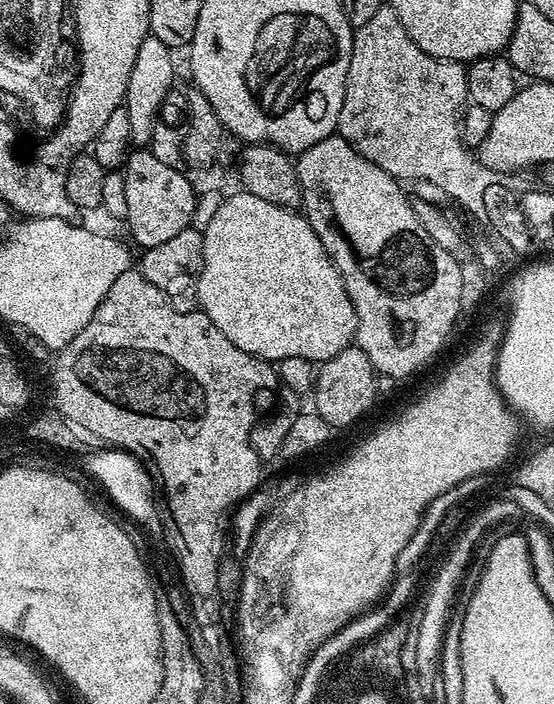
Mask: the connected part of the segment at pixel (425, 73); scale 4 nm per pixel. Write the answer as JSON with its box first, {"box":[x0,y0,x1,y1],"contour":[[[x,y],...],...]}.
{"box":[338,2,484,218],"contour":[[[387,2],[381,3],[380,8],[374,10],[374,18],[370,18],[370,22],[359,25],[359,27],[353,31],[350,70],[346,74],[346,94],[342,98],[338,134],[351,148],[358,150],[358,154],[362,154],[362,158],[374,162],[374,166],[382,166],[382,170],[386,170],[386,174],[390,174],[394,179],[401,182],[429,180],[434,186],[438,186],[443,190],[445,197],[447,197],[449,201],[457,200],[473,218],[479,218],[484,212],[484,196],[476,196],[472,193],[472,168],[474,167],[474,162],[477,157],[472,154],[464,154],[468,156],[456,156],[456,148],[458,149],[458,113],[468,103],[467,67],[459,60],[433,58],[430,54],[426,54],[422,51],[410,38],[410,34],[406,34],[402,22],[398,22],[398,14],[394,14],[394,10]]]}

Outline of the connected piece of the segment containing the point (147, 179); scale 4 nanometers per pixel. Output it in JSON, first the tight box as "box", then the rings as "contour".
{"box":[122,150,197,249],"contour":[[[136,150],[127,157],[122,171],[124,181],[126,182],[126,214],[128,219],[126,227],[134,239],[140,243],[141,249],[162,246],[162,242],[170,242],[174,234],[178,234],[183,228],[192,224],[192,215],[195,213],[197,190],[192,189],[192,184],[176,168],[171,168],[164,160],[159,160],[152,152],[148,150]]]}

